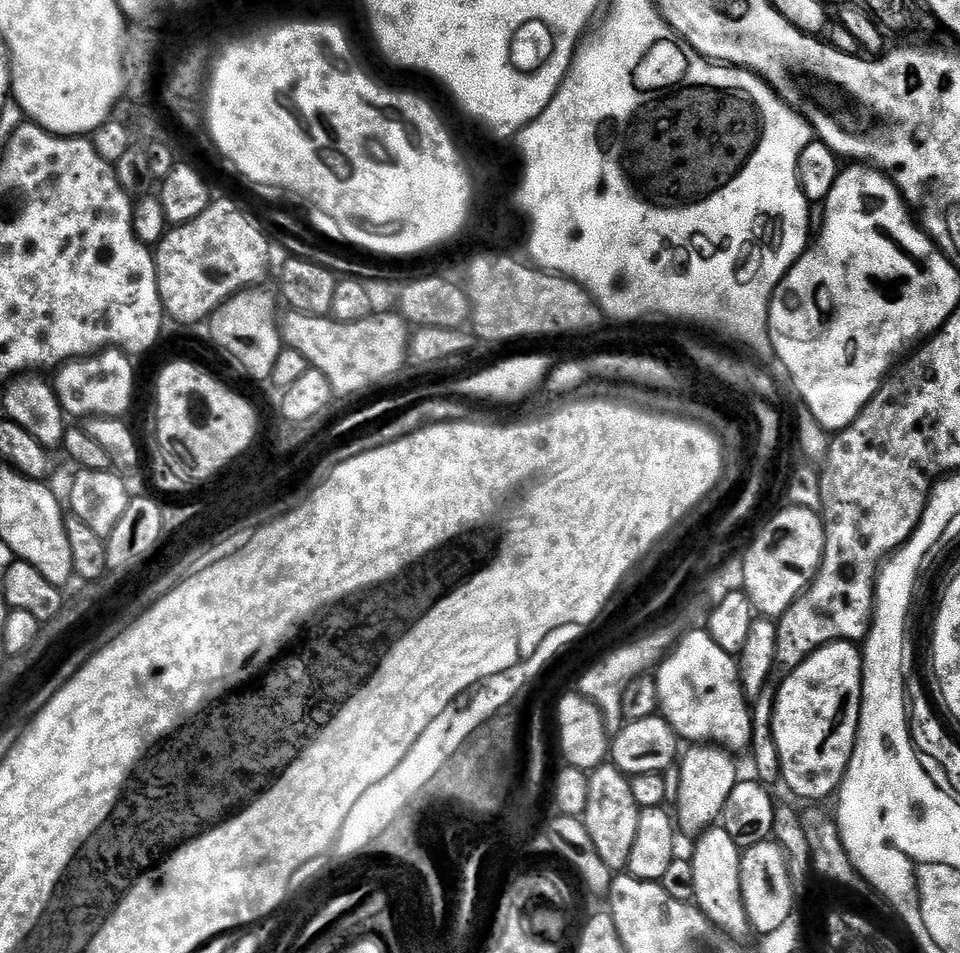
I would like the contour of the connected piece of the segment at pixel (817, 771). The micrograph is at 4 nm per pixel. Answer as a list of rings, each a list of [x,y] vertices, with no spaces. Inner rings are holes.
[[[836,640],[810,654],[806,662],[799,664],[783,679],[776,688],[776,705],[772,719],[772,733],[780,759],[780,780],[794,795],[812,800],[808,802],[820,802],[816,800],[824,800],[827,796],[835,797],[854,754],[860,725],[860,703],[864,685],[864,657],[861,649],[847,640]]]

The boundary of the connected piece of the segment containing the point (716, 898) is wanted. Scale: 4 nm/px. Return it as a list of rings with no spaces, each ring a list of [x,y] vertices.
[[[722,826],[705,828],[699,833],[696,849],[690,853],[694,866],[695,905],[710,918],[719,928],[729,934],[740,934],[743,928],[749,927],[746,906],[742,902],[742,882],[740,881],[740,857],[742,850],[726,834]]]

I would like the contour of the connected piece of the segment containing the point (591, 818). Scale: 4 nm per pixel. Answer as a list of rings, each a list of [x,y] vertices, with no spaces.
[[[605,762],[591,769],[588,785],[590,798],[586,798],[586,810],[582,817],[586,834],[590,834],[590,842],[594,842],[598,858],[606,862],[608,869],[614,874],[623,873],[630,862],[630,849],[633,848],[634,837],[638,834],[641,810],[638,802],[634,802],[632,781],[615,764]]]

